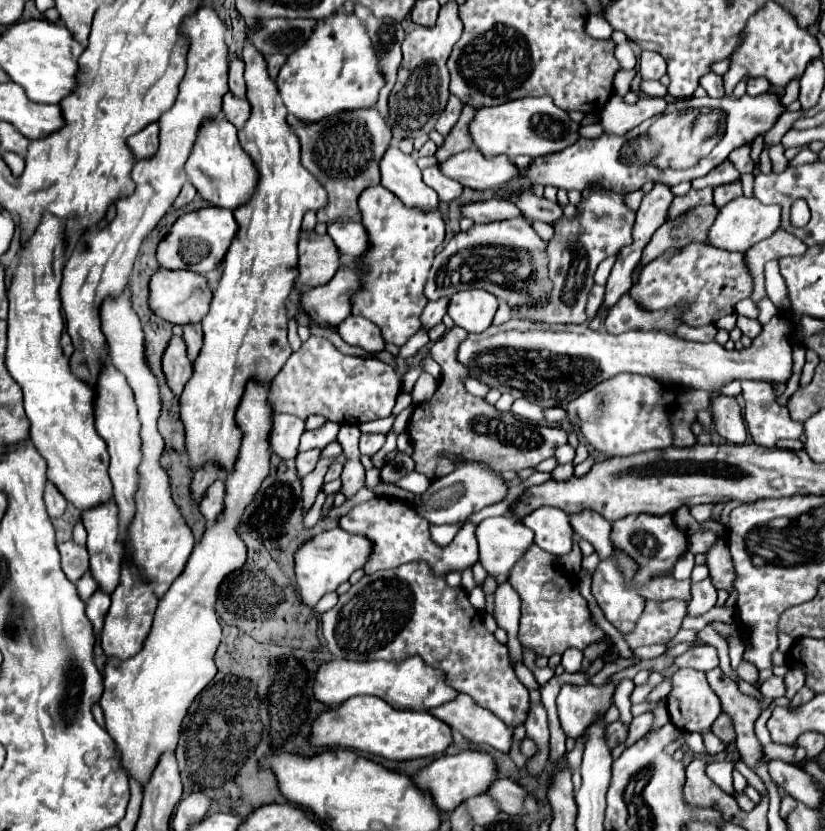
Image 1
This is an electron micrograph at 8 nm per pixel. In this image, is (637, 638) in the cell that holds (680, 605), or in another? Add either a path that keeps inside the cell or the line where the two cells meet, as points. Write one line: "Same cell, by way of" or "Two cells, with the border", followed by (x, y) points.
Same cell, by way of (672, 613), (642, 623)

